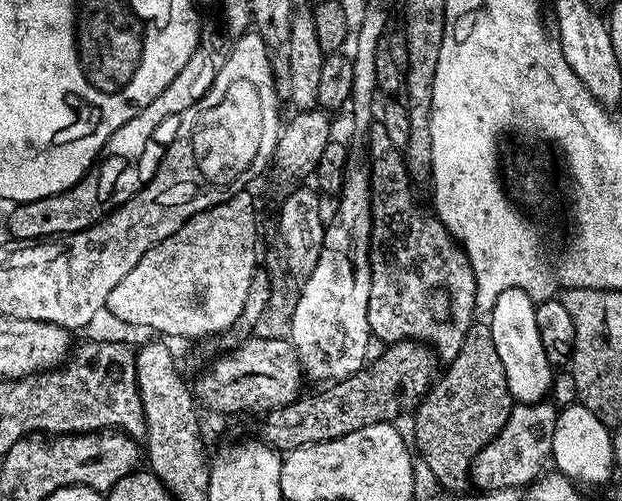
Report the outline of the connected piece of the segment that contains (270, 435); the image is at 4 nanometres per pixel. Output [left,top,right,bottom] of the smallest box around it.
[260,339,439,452]

